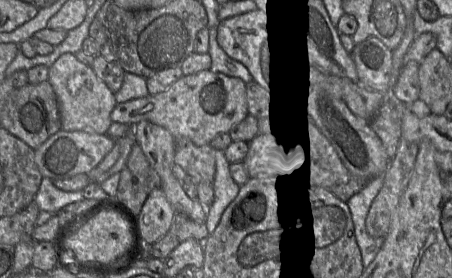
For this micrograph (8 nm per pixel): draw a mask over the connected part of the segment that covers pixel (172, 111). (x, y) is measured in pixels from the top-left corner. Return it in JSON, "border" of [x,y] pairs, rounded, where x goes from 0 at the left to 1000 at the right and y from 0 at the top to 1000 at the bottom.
{"border":[[[451,252],[403,273],[356,335],[259,371],[246,403],[246,432],[288,453],[327,435],[363,457],[385,496],[416,496],[431,522],[447,525],[462,522],[485,478],[507,478],[549,410],[544,299],[524,277]]]}

